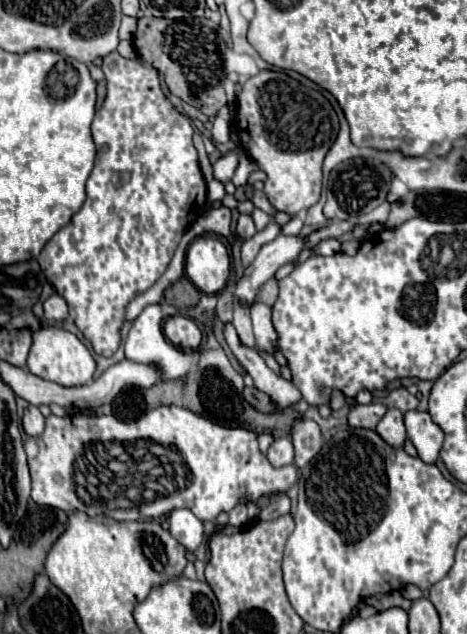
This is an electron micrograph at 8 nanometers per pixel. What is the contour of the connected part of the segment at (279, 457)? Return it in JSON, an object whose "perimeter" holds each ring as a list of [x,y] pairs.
{"perimeter":[[[279,438],[271,444],[267,458],[273,466],[287,466],[293,464],[293,444],[289,438]]]}

